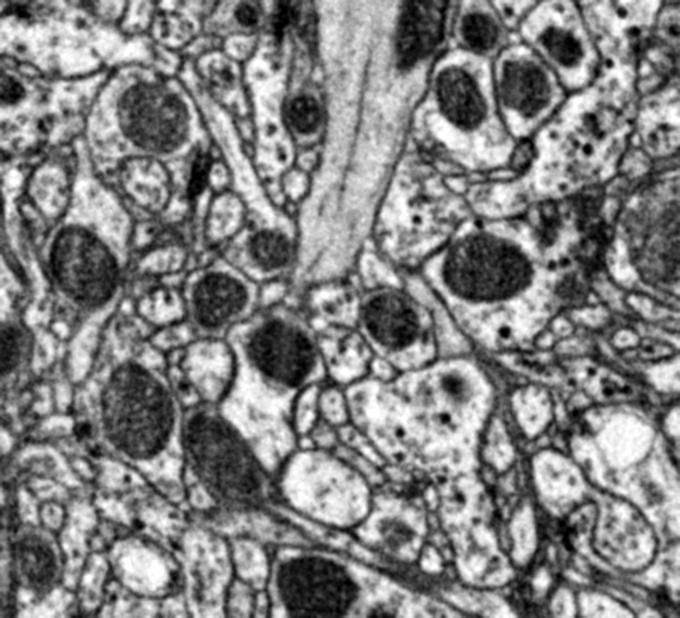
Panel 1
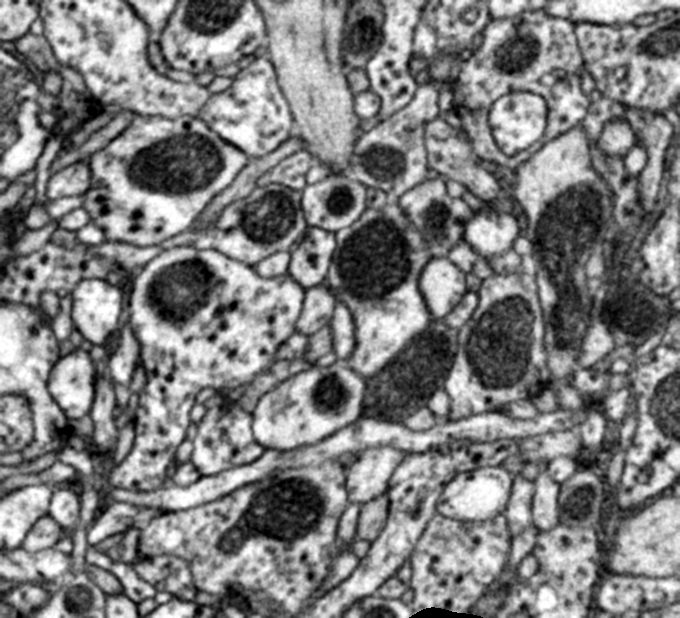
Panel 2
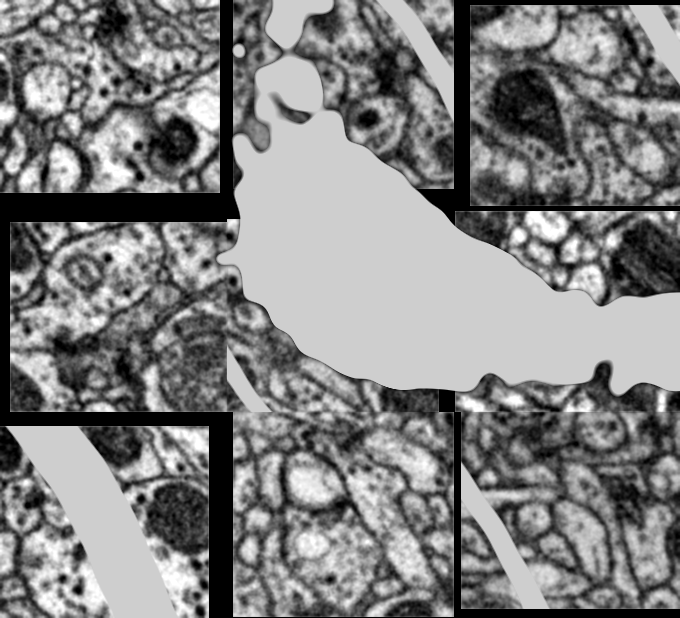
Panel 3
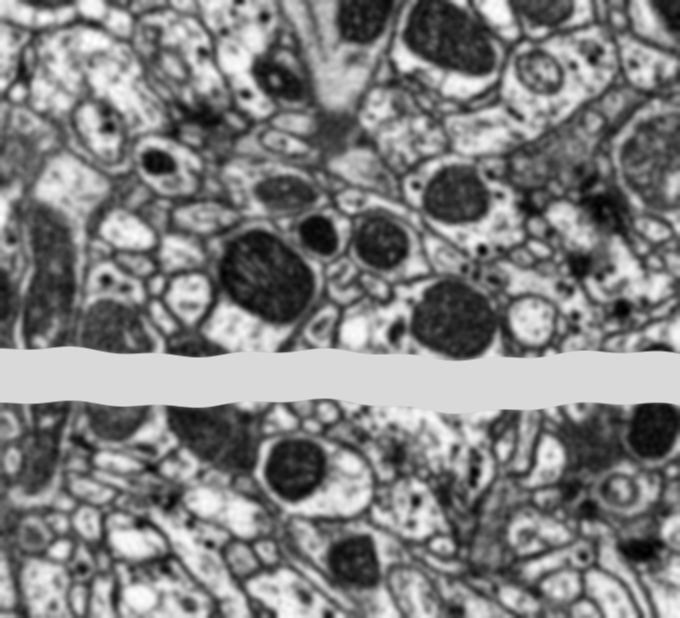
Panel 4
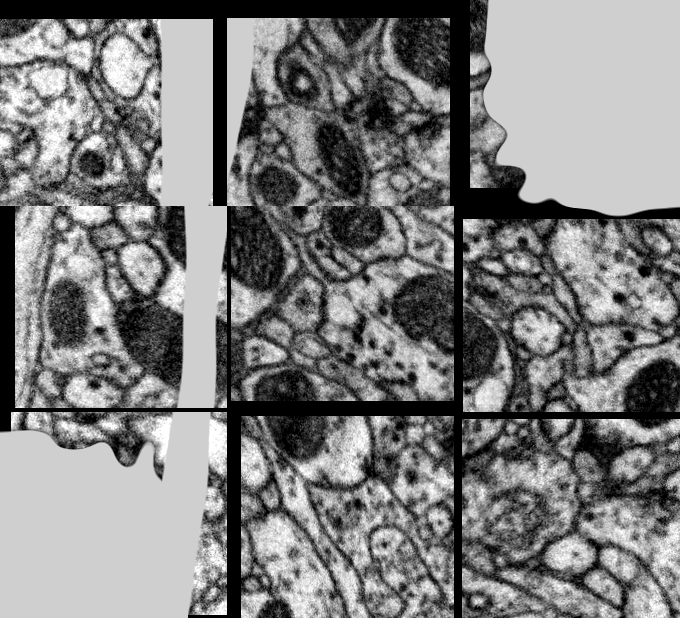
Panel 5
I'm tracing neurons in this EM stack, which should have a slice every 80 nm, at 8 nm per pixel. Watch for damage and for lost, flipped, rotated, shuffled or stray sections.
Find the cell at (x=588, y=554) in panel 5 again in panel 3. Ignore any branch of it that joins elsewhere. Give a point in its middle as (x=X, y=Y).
(x=534, y=519)

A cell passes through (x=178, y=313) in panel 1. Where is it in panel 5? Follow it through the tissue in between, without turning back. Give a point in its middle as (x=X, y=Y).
(x=86, y=207)

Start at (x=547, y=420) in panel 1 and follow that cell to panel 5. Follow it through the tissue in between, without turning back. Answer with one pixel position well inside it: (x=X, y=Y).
(x=537, y=331)

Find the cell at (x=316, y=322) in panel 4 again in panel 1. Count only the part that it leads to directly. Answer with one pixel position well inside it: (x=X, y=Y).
(x=333, y=407)

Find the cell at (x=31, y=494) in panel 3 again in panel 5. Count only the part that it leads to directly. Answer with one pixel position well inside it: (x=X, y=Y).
(x=318, y=244)

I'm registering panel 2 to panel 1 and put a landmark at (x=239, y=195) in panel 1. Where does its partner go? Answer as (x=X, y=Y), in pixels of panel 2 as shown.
(x=422, y=120)

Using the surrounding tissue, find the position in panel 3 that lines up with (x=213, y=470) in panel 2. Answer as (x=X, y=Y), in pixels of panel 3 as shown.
(x=592, y=71)

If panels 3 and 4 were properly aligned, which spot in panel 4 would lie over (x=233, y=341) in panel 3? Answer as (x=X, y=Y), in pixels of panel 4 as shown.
(x=273, y=165)

